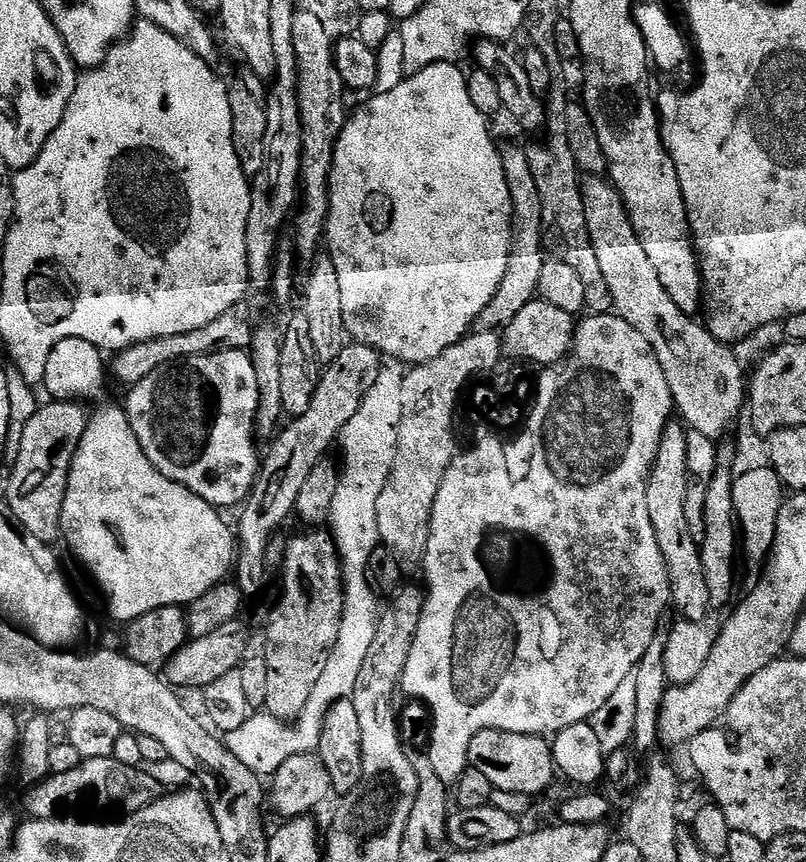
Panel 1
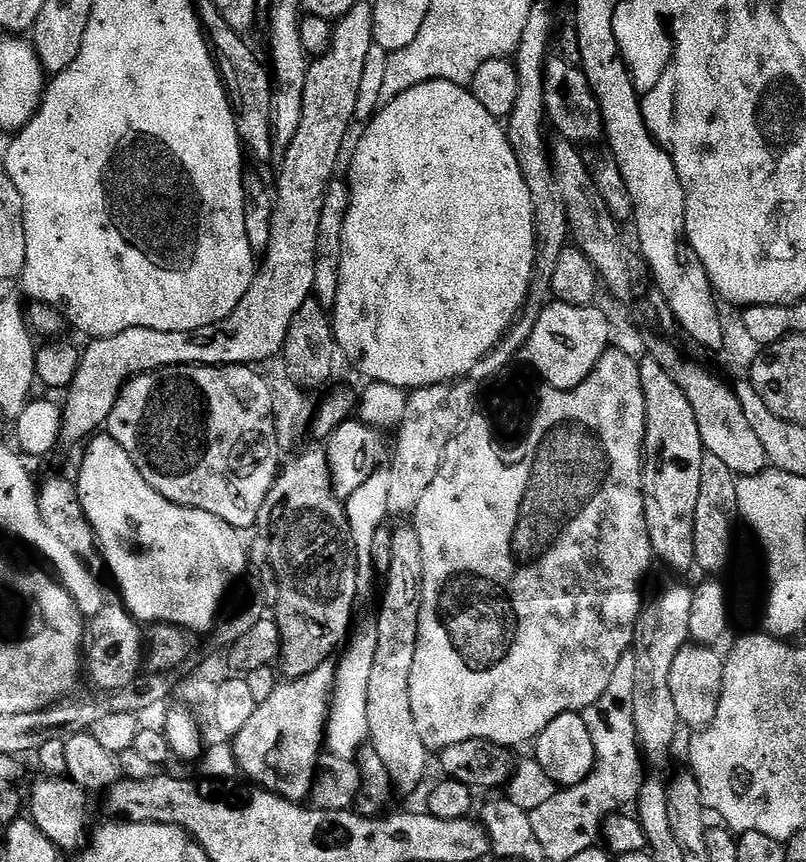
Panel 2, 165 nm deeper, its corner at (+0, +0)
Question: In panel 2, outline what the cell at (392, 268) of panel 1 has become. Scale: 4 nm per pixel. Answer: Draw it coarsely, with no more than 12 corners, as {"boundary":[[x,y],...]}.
{"boundary":[[465,85],[352,152],[331,309],[369,381],[466,376],[528,302],[505,125]]}

